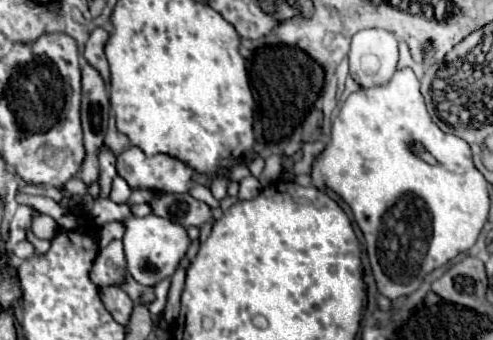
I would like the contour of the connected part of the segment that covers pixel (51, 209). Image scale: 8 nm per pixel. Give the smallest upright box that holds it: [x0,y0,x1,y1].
[16,195,76,229]

